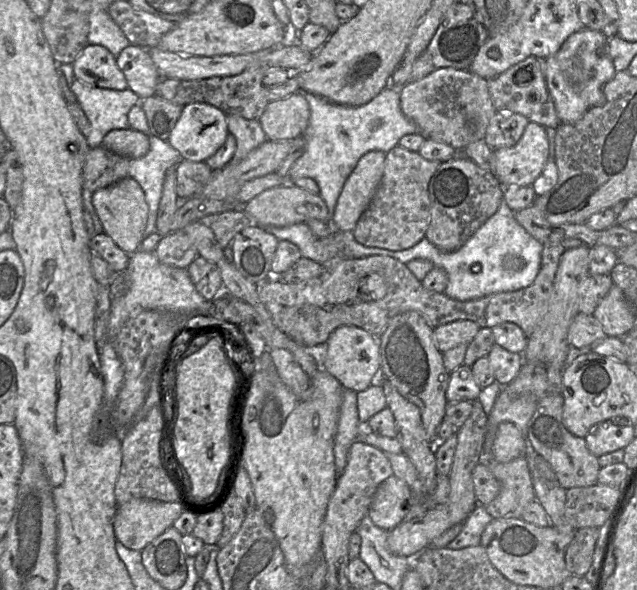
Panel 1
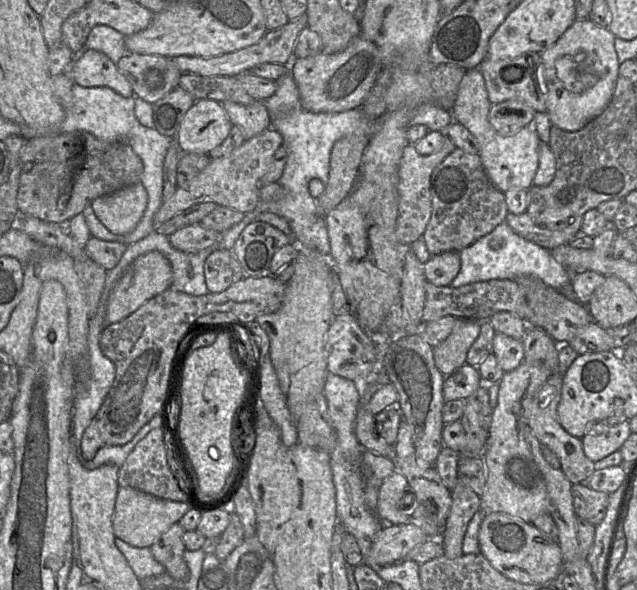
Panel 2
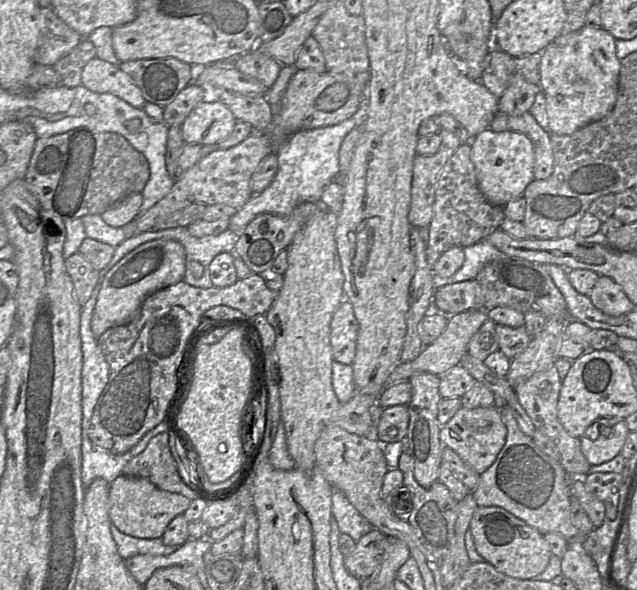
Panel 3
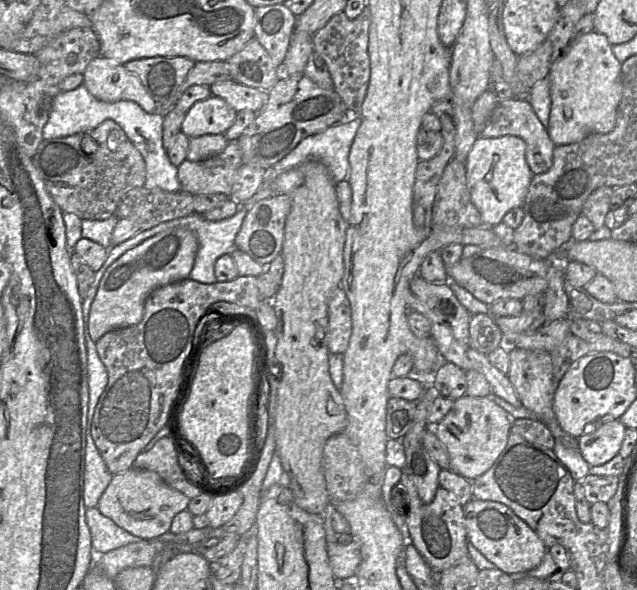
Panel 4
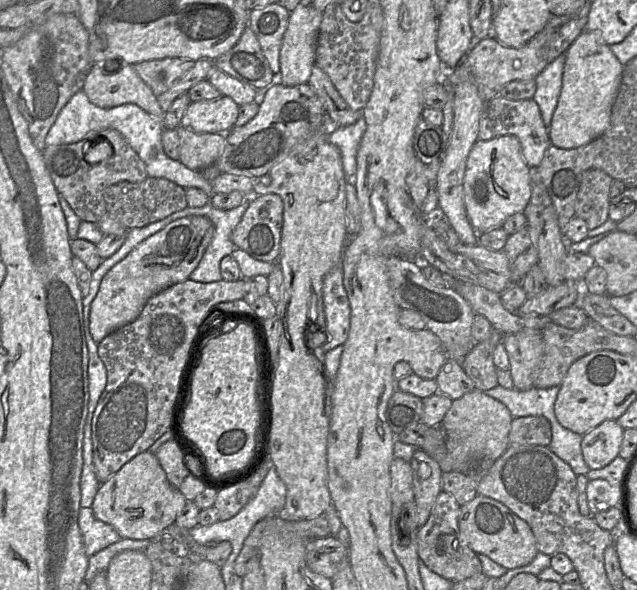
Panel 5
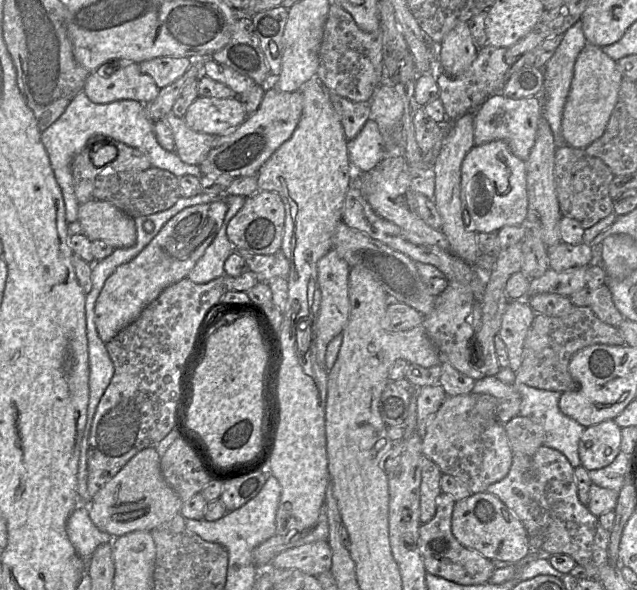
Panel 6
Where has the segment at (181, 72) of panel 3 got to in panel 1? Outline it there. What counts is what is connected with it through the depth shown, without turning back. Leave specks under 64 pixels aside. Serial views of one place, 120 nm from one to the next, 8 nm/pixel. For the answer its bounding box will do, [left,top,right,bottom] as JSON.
[116,44,161,99]

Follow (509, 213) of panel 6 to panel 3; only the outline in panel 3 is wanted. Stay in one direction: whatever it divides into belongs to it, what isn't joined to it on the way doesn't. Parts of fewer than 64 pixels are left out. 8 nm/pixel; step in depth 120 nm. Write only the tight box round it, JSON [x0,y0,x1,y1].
[470,128,535,207]

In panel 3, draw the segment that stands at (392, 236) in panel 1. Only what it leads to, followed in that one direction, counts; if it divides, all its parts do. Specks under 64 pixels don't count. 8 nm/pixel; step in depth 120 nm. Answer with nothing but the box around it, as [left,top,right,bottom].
[408,129,461,227]

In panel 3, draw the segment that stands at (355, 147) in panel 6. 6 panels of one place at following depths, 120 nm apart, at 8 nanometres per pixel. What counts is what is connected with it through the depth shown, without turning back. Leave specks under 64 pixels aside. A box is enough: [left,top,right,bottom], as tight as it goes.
[228,118,355,236]

